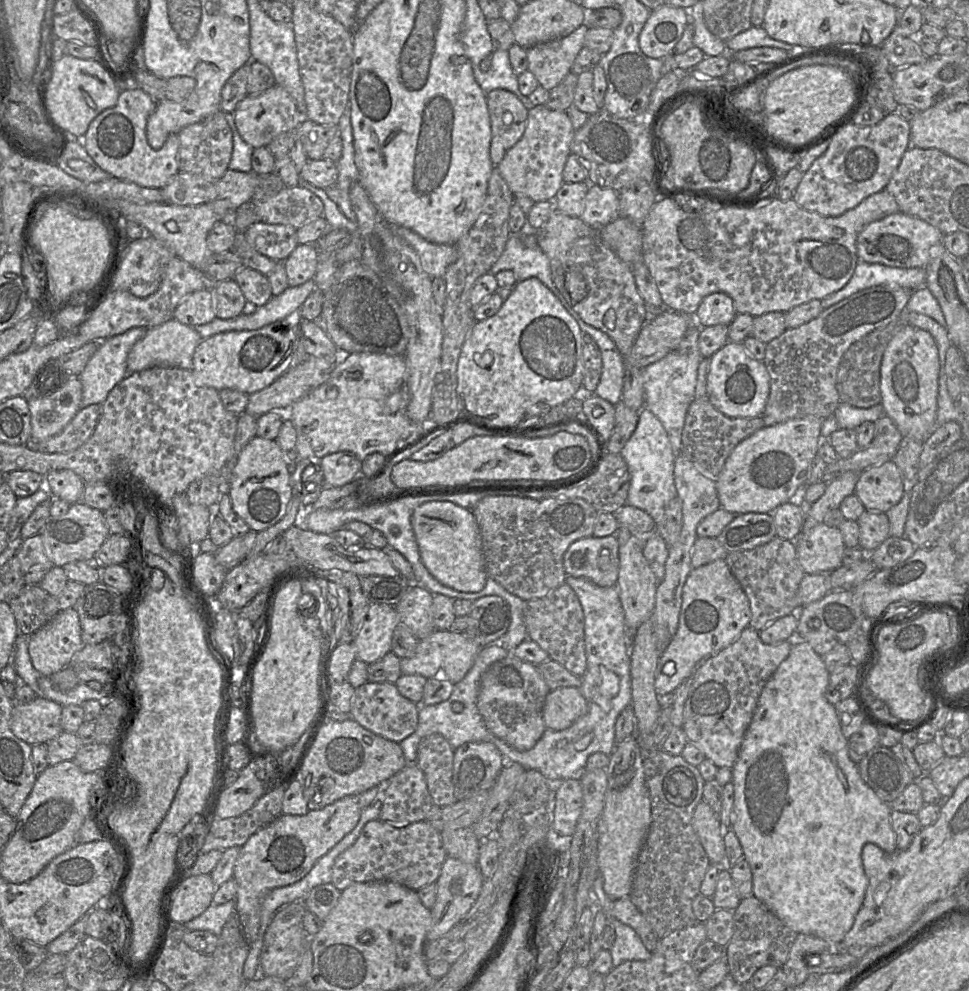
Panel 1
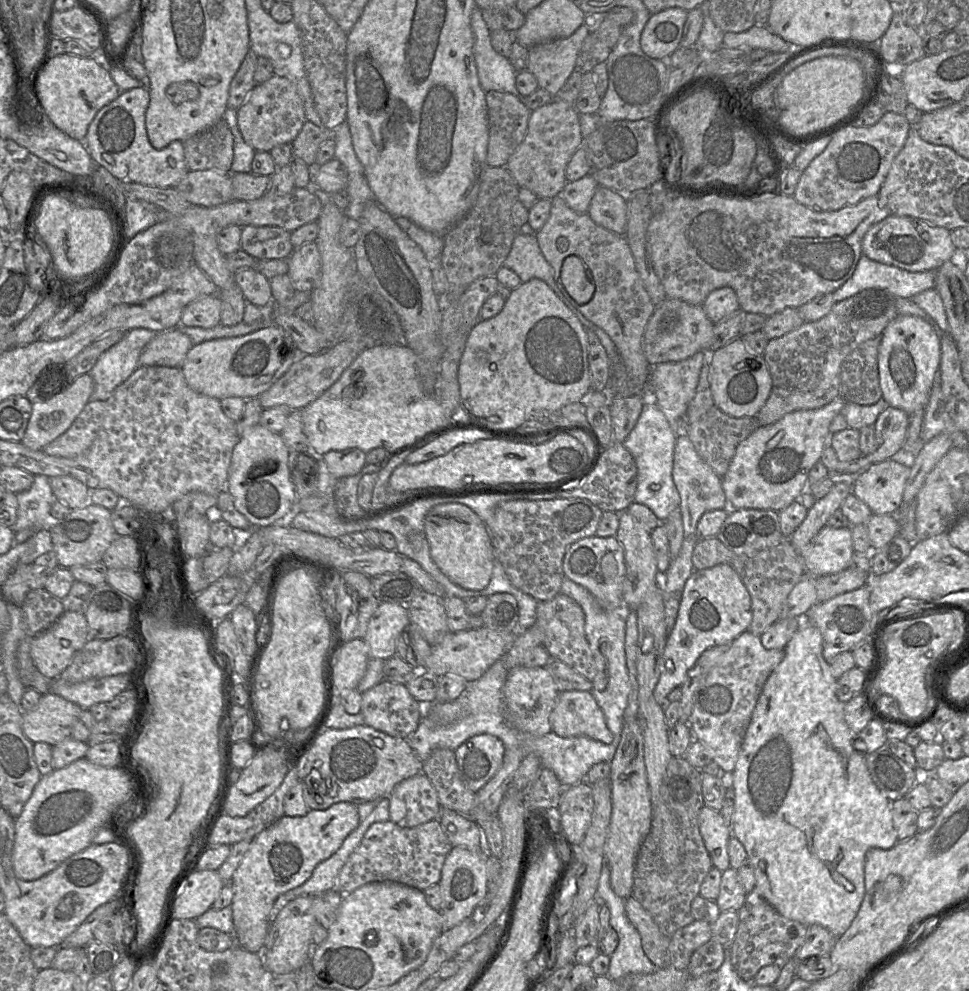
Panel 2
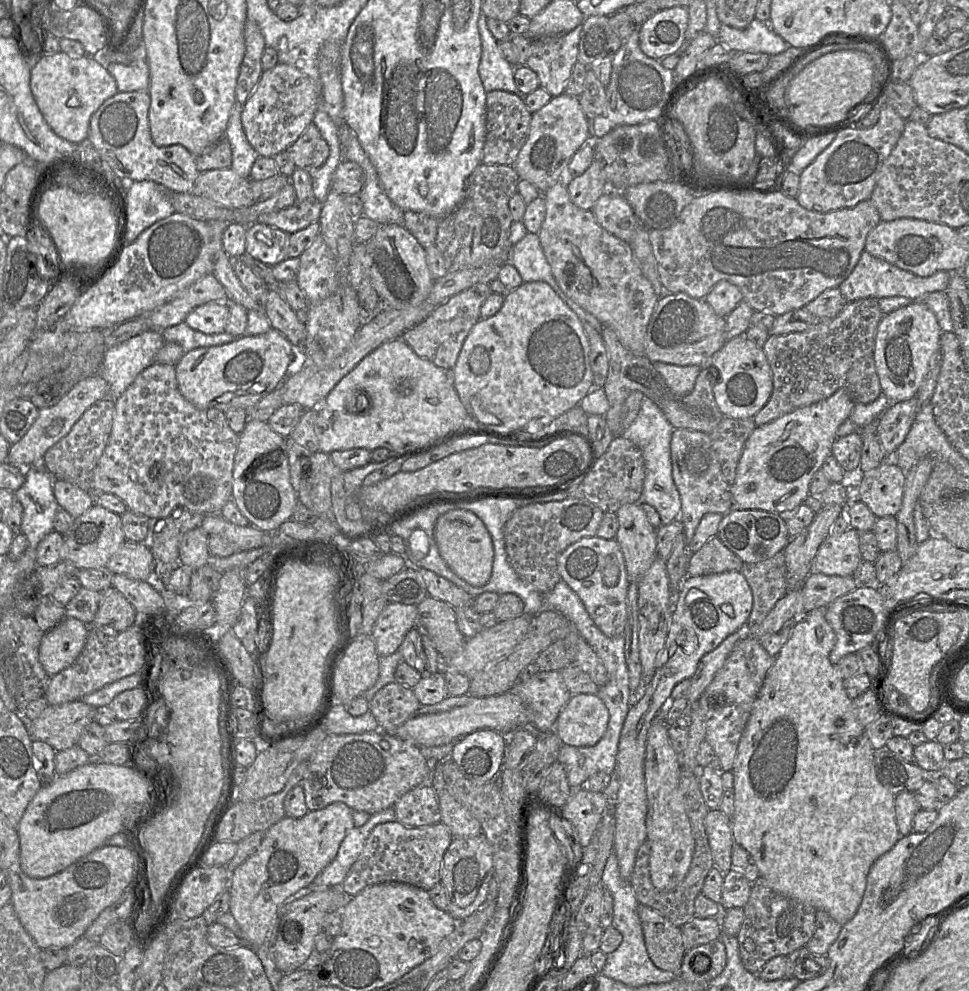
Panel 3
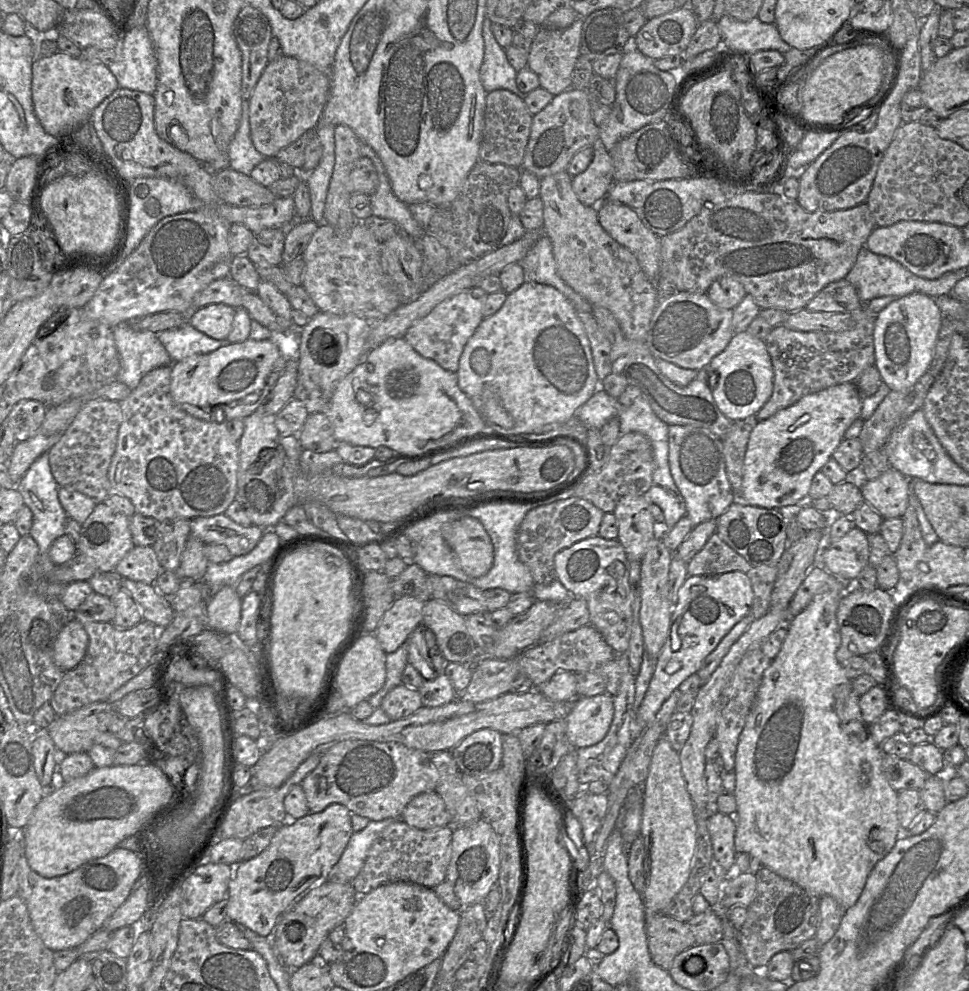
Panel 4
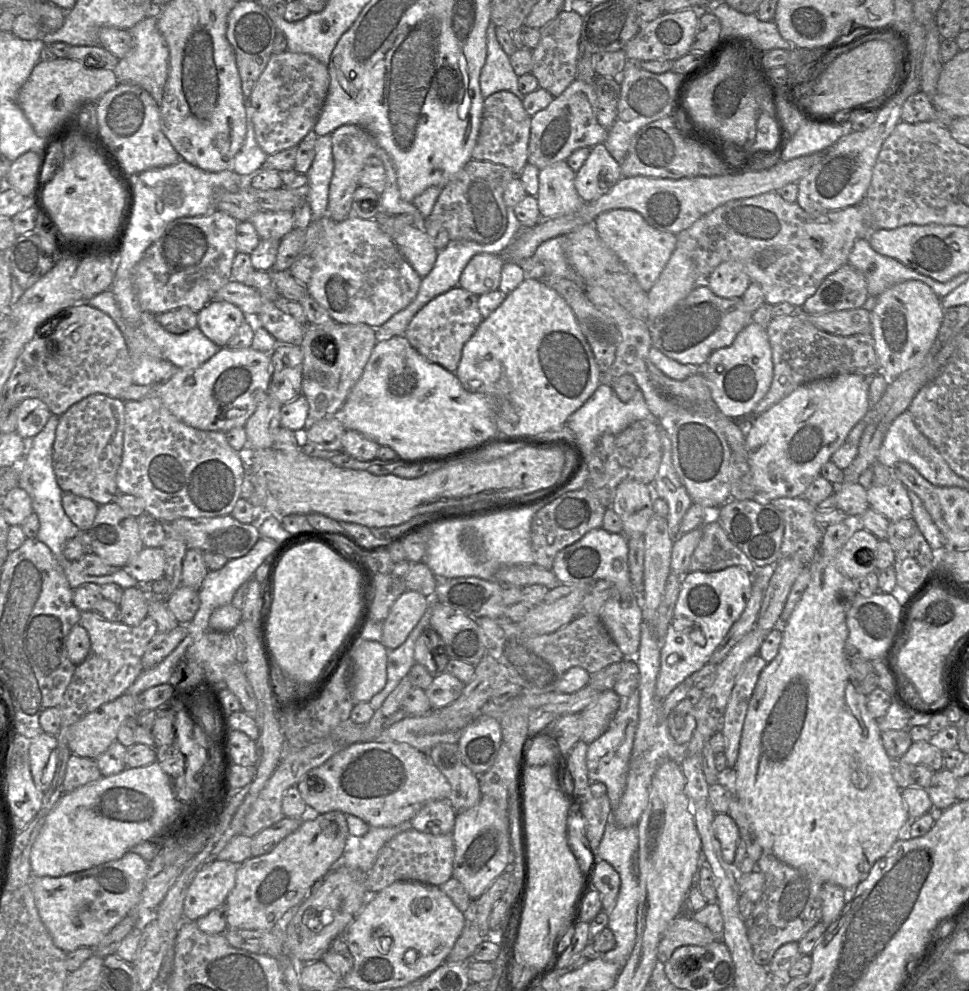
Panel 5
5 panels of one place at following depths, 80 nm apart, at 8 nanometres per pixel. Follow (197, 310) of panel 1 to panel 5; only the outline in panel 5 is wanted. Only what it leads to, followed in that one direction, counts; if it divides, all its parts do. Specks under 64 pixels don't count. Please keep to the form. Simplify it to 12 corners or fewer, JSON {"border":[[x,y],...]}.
{"border":[[213,299],[197,312],[197,327],[222,348],[246,318]]}

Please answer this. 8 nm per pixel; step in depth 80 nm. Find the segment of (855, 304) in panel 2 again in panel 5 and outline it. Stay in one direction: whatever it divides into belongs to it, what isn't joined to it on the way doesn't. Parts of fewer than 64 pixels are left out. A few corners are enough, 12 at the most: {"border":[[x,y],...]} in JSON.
{"border":[[800,312],[767,327],[773,379],[753,418],[801,385],[881,372],[872,334]]}

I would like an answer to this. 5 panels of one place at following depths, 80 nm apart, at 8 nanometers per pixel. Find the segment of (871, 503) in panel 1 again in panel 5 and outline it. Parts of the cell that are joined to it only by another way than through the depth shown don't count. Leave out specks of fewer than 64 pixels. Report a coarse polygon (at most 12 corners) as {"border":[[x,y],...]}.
{"border":[[898,479],[872,485],[869,507],[889,522],[911,516],[908,490]]}

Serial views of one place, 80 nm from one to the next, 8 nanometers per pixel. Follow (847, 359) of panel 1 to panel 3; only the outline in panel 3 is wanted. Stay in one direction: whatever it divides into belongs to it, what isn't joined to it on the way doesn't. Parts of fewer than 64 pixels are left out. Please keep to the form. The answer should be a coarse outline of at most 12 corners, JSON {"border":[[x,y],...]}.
{"border":[[874,354],[855,361],[846,389],[855,403],[881,394]]}

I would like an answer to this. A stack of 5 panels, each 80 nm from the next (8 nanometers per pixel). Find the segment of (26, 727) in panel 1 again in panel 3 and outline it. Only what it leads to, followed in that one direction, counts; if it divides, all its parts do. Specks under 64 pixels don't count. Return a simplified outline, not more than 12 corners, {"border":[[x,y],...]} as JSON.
{"border":[[49,705],[27,724],[33,740],[58,752],[78,745],[95,707]]}

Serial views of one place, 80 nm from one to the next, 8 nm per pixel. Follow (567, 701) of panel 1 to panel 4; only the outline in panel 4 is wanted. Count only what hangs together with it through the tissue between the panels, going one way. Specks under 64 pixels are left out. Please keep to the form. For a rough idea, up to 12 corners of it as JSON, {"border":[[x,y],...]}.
{"border":[[613,696],[578,697],[563,720],[573,747],[599,743]]}

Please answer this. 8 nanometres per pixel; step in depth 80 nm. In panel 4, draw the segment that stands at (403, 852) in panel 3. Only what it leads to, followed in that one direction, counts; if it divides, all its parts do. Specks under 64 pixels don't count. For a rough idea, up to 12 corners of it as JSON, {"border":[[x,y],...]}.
{"border":[[392,823],[352,880],[365,895],[446,880],[453,829]]}

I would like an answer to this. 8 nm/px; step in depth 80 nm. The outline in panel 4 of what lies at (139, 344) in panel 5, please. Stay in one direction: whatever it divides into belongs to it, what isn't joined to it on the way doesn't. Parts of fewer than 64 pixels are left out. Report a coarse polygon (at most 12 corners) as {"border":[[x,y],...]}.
{"border":[[188,322],[156,333],[173,362],[228,344]]}

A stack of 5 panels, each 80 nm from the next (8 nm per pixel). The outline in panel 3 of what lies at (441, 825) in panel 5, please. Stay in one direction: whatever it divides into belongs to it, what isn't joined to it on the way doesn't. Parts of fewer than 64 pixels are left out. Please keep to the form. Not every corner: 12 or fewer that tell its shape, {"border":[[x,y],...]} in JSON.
{"border":[[420,785],[393,806],[408,828],[441,822],[434,788]]}

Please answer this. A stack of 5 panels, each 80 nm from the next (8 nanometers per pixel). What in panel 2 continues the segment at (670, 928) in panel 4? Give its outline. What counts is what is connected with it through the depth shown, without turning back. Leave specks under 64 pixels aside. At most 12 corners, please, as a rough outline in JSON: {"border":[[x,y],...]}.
{"border":[[632,896],[627,918],[640,934],[646,956],[669,965],[670,937]]}

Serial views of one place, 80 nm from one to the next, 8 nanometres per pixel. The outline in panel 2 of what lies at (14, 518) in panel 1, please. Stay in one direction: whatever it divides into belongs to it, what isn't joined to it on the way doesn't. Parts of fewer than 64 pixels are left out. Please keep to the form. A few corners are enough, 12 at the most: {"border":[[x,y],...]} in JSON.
{"border":[[34,475],[16,494],[12,527],[49,530],[55,501],[50,478]]}

